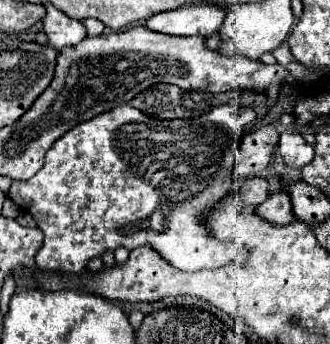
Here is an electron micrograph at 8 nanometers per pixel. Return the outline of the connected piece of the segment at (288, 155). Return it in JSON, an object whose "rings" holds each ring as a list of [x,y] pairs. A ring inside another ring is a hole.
{"rings":[[[285,130],[279,140],[279,154],[287,166],[303,168],[309,160],[313,160],[313,146],[307,144],[301,134]]]}

